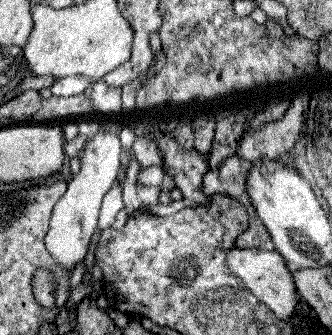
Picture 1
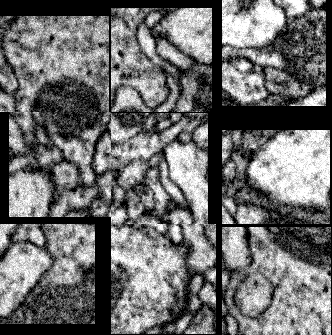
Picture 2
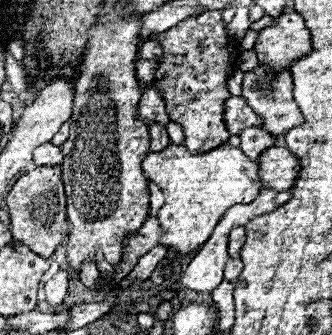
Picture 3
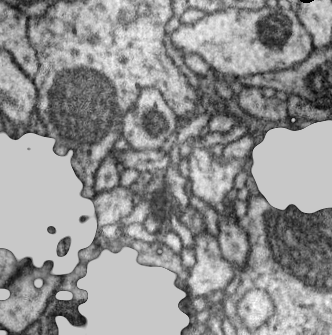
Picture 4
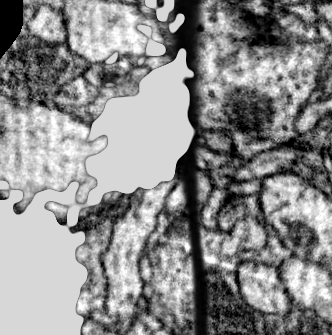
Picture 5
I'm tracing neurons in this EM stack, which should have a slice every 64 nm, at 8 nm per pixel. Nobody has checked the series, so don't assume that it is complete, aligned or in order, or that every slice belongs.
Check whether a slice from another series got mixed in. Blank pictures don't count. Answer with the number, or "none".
3

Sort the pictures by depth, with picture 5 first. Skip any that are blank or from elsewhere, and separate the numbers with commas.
5, 1, 2, 4

